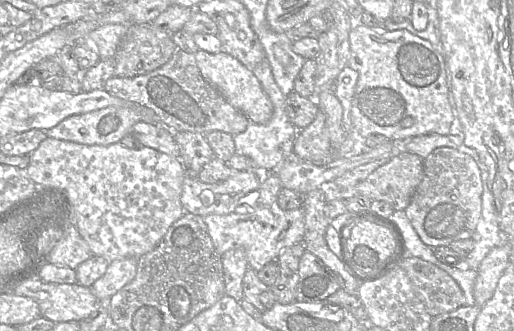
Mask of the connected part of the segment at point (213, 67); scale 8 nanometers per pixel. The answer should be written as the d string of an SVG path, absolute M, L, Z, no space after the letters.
M200 49L196 51L195 59L202 77L216 88L229 104L242 112L250 122L265 124L270 120L273 113L270 99L263 91L256 76L239 60L224 51L209 53Z

